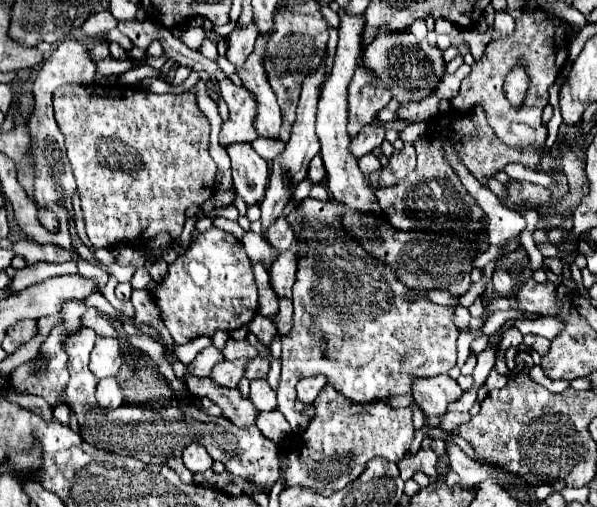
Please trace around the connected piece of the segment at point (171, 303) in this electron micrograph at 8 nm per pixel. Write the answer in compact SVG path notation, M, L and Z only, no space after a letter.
M209 228L199 234L193 244L169 264L167 274L151 298L177 344L187 344L199 336L211 338L217 330L237 330L253 320L259 306L251 262L243 244L219 228Z

